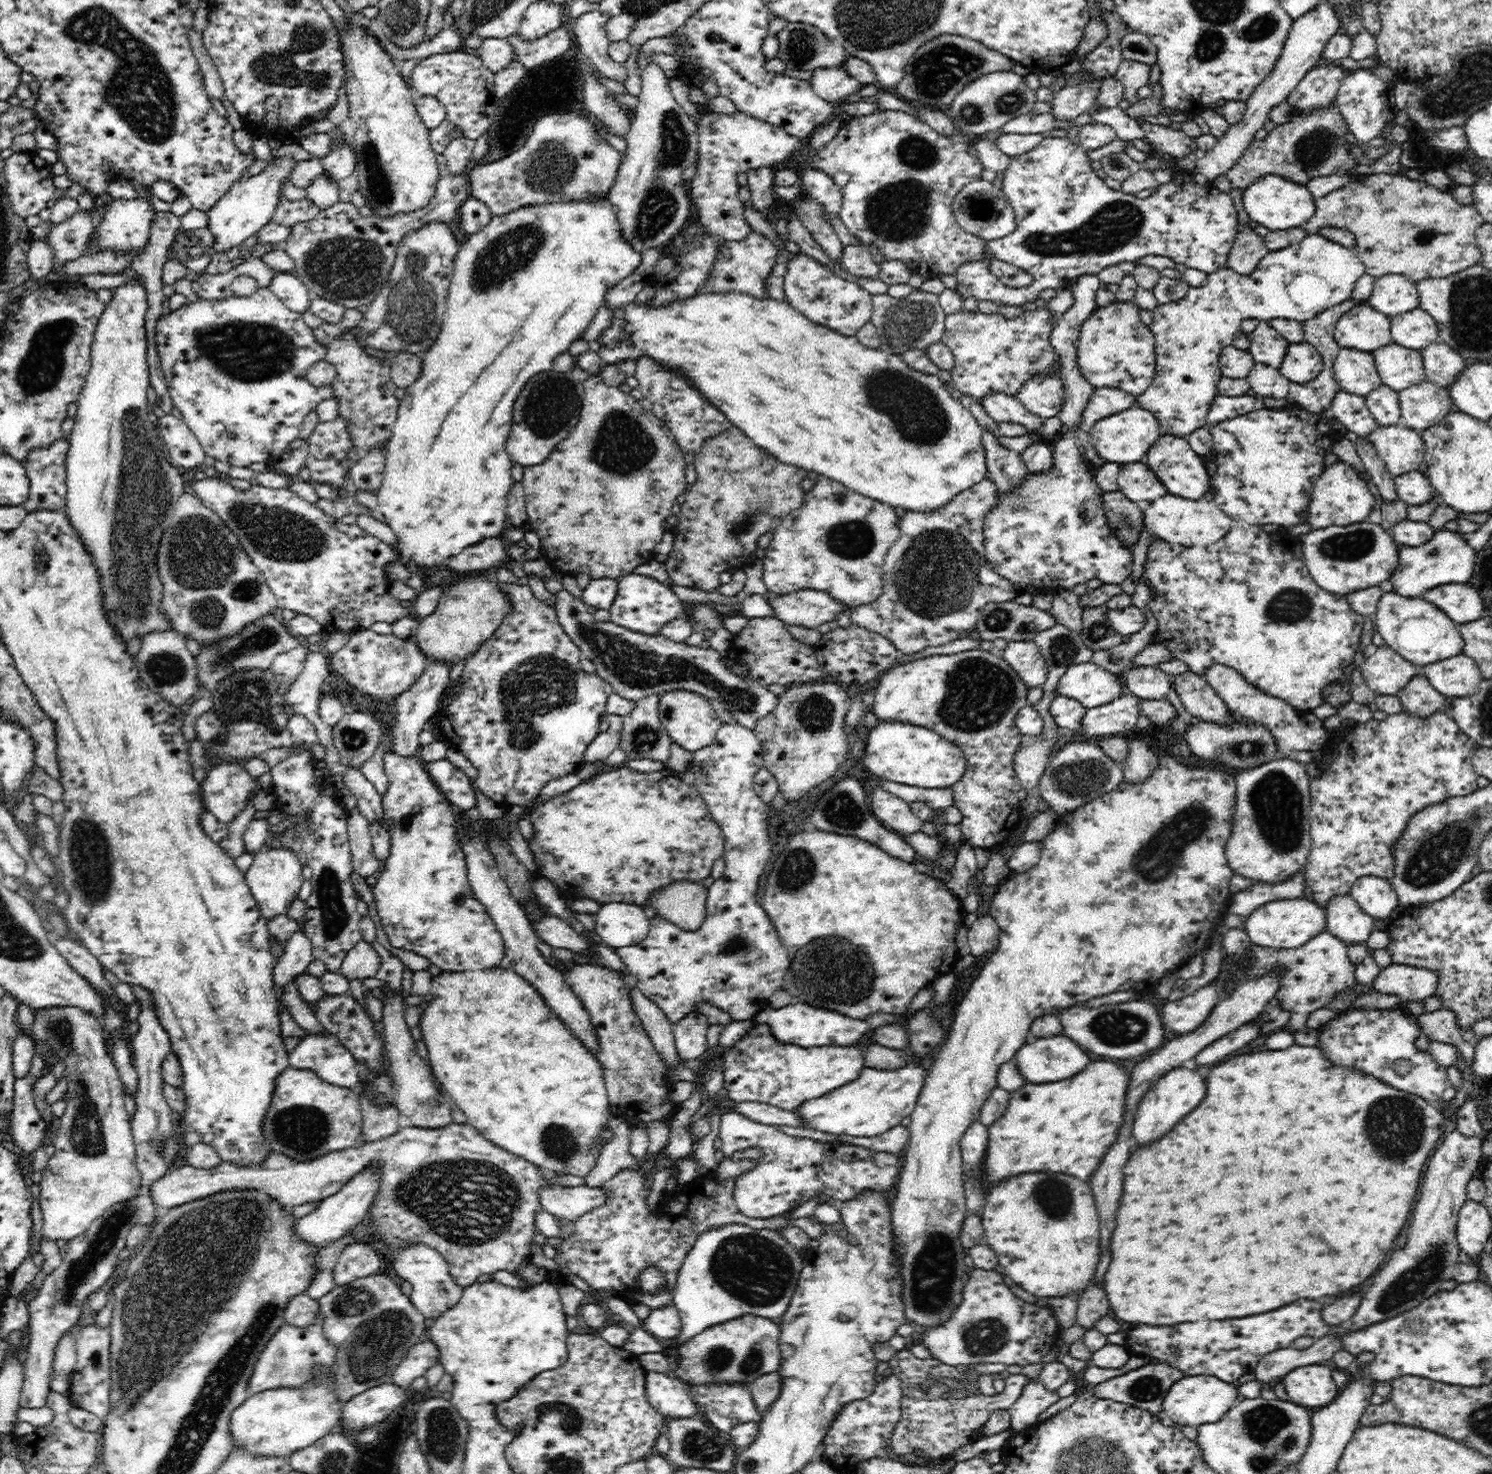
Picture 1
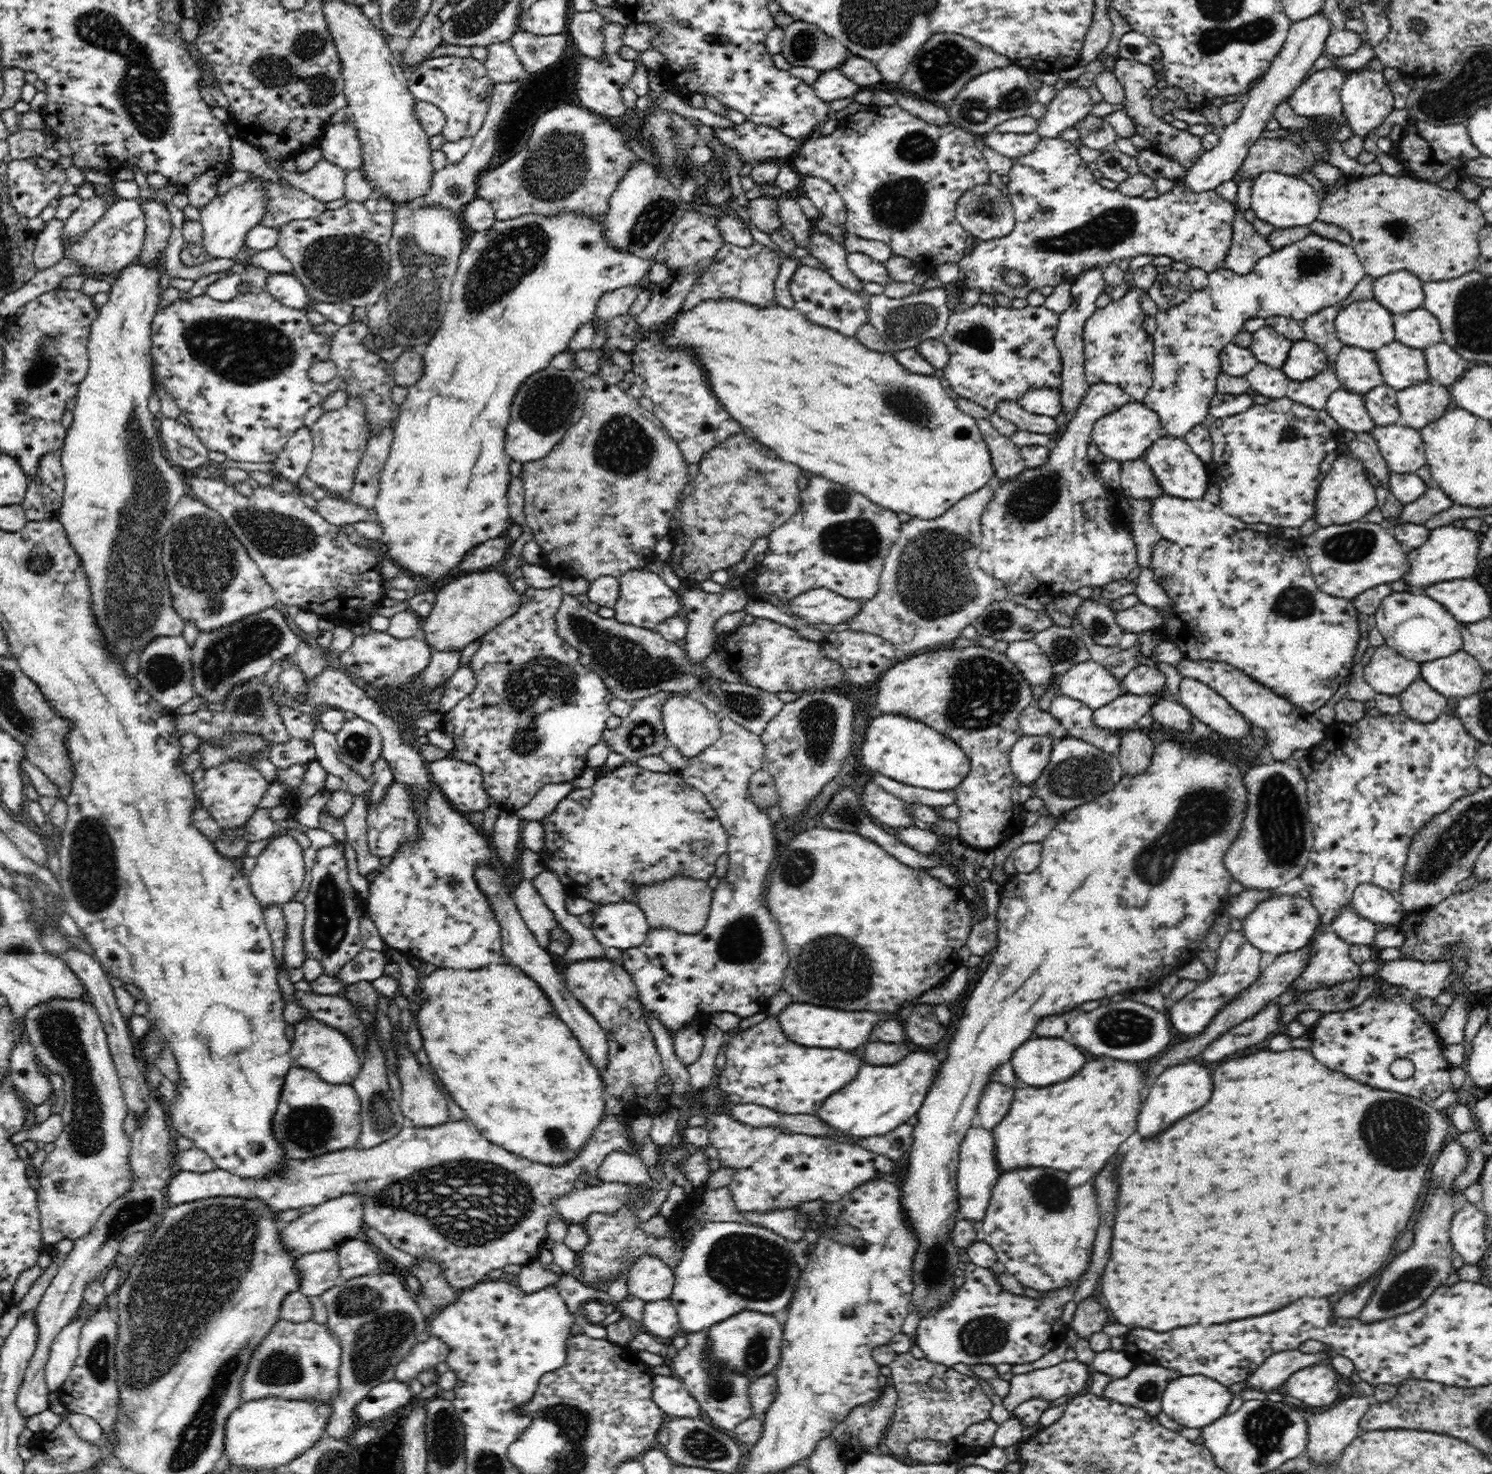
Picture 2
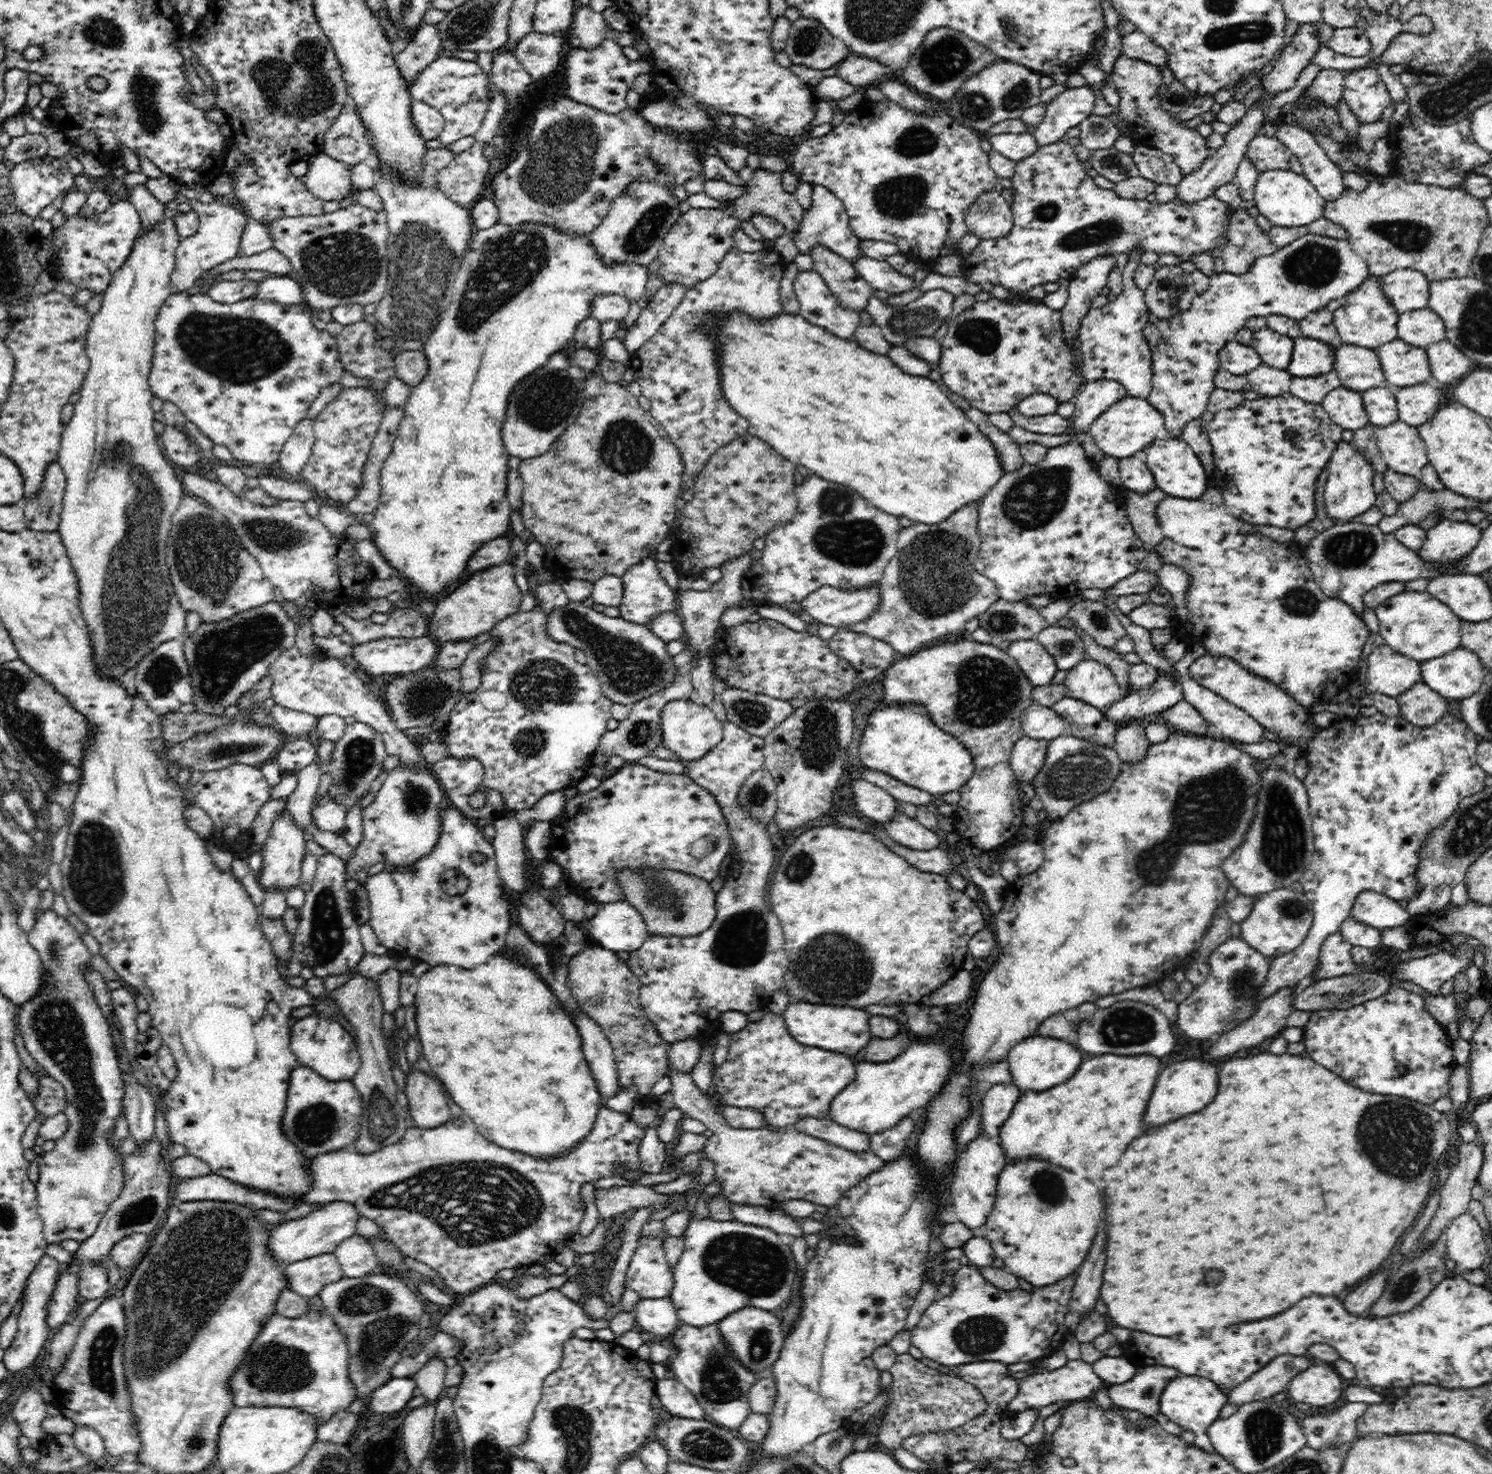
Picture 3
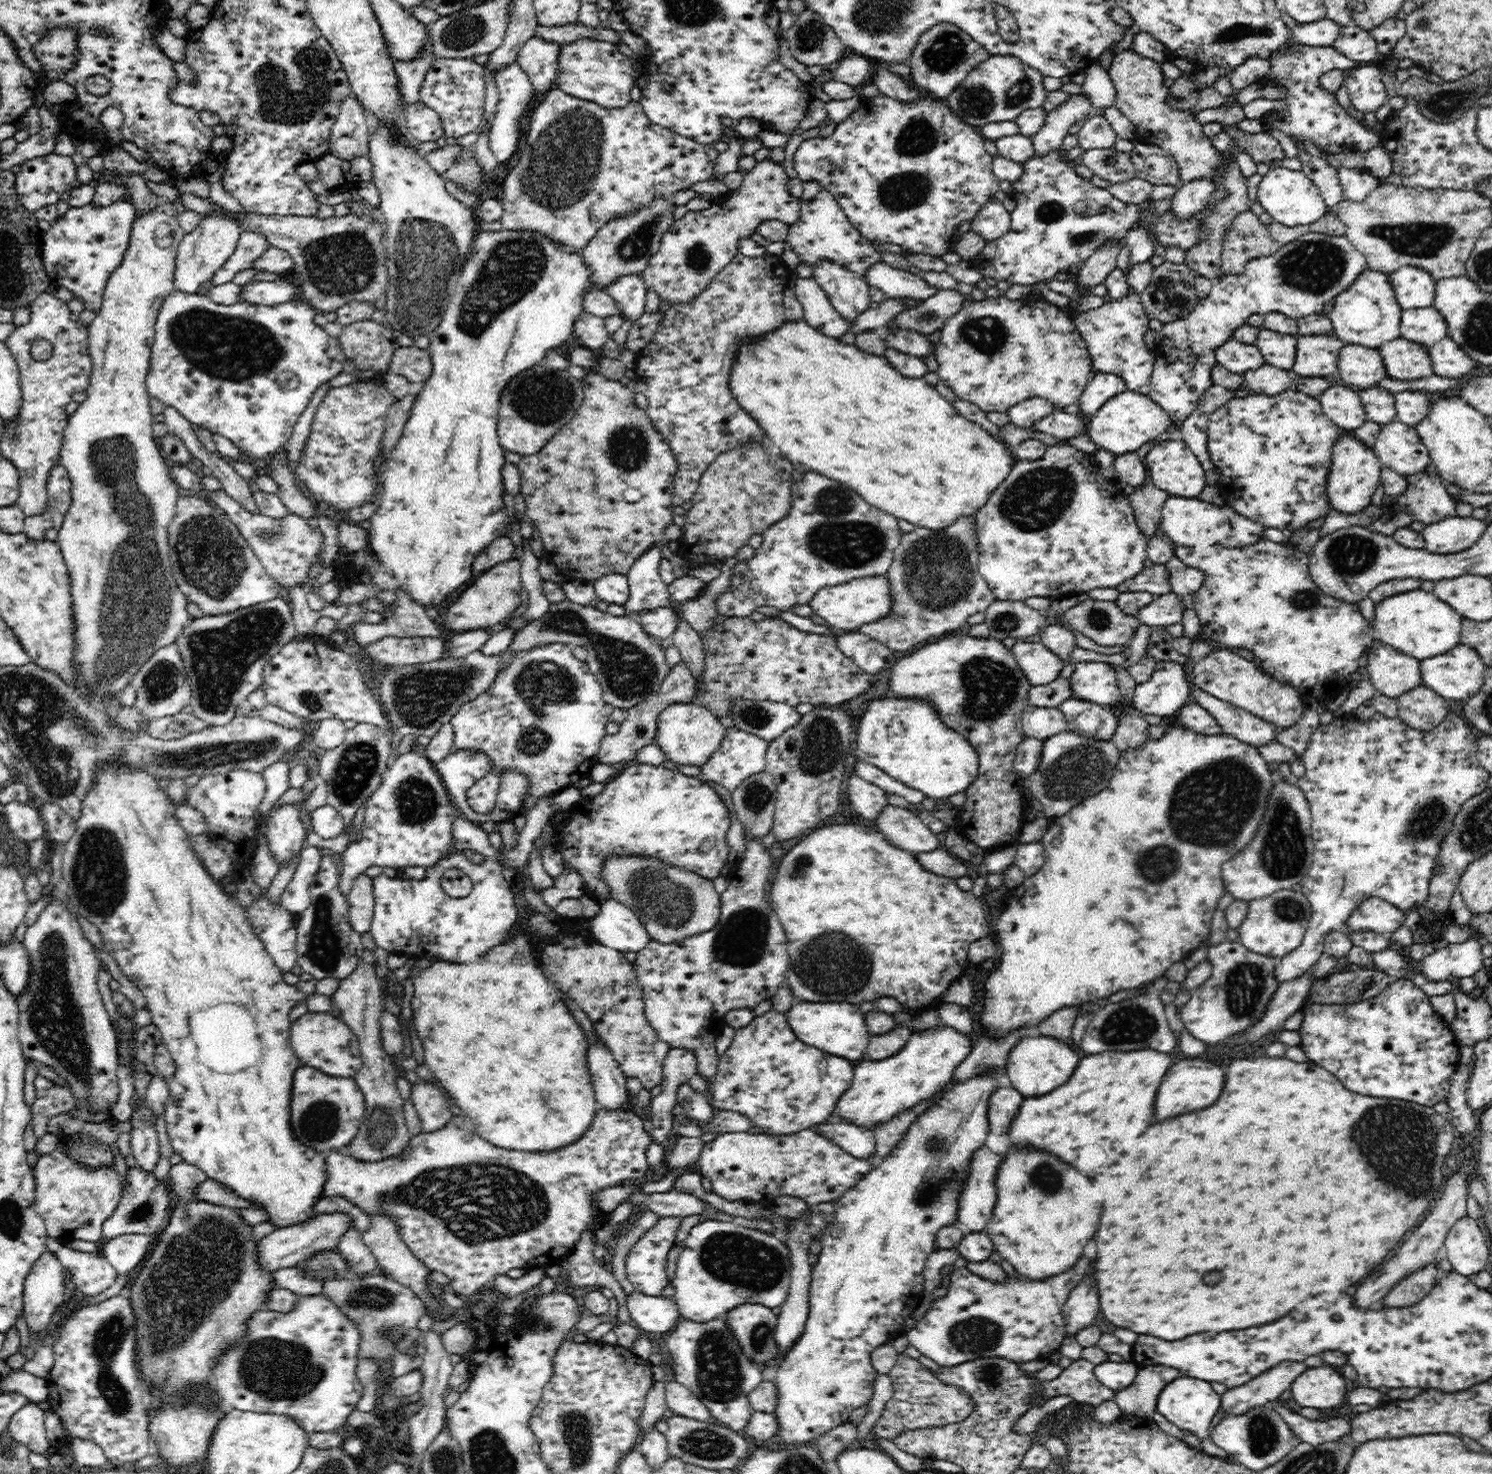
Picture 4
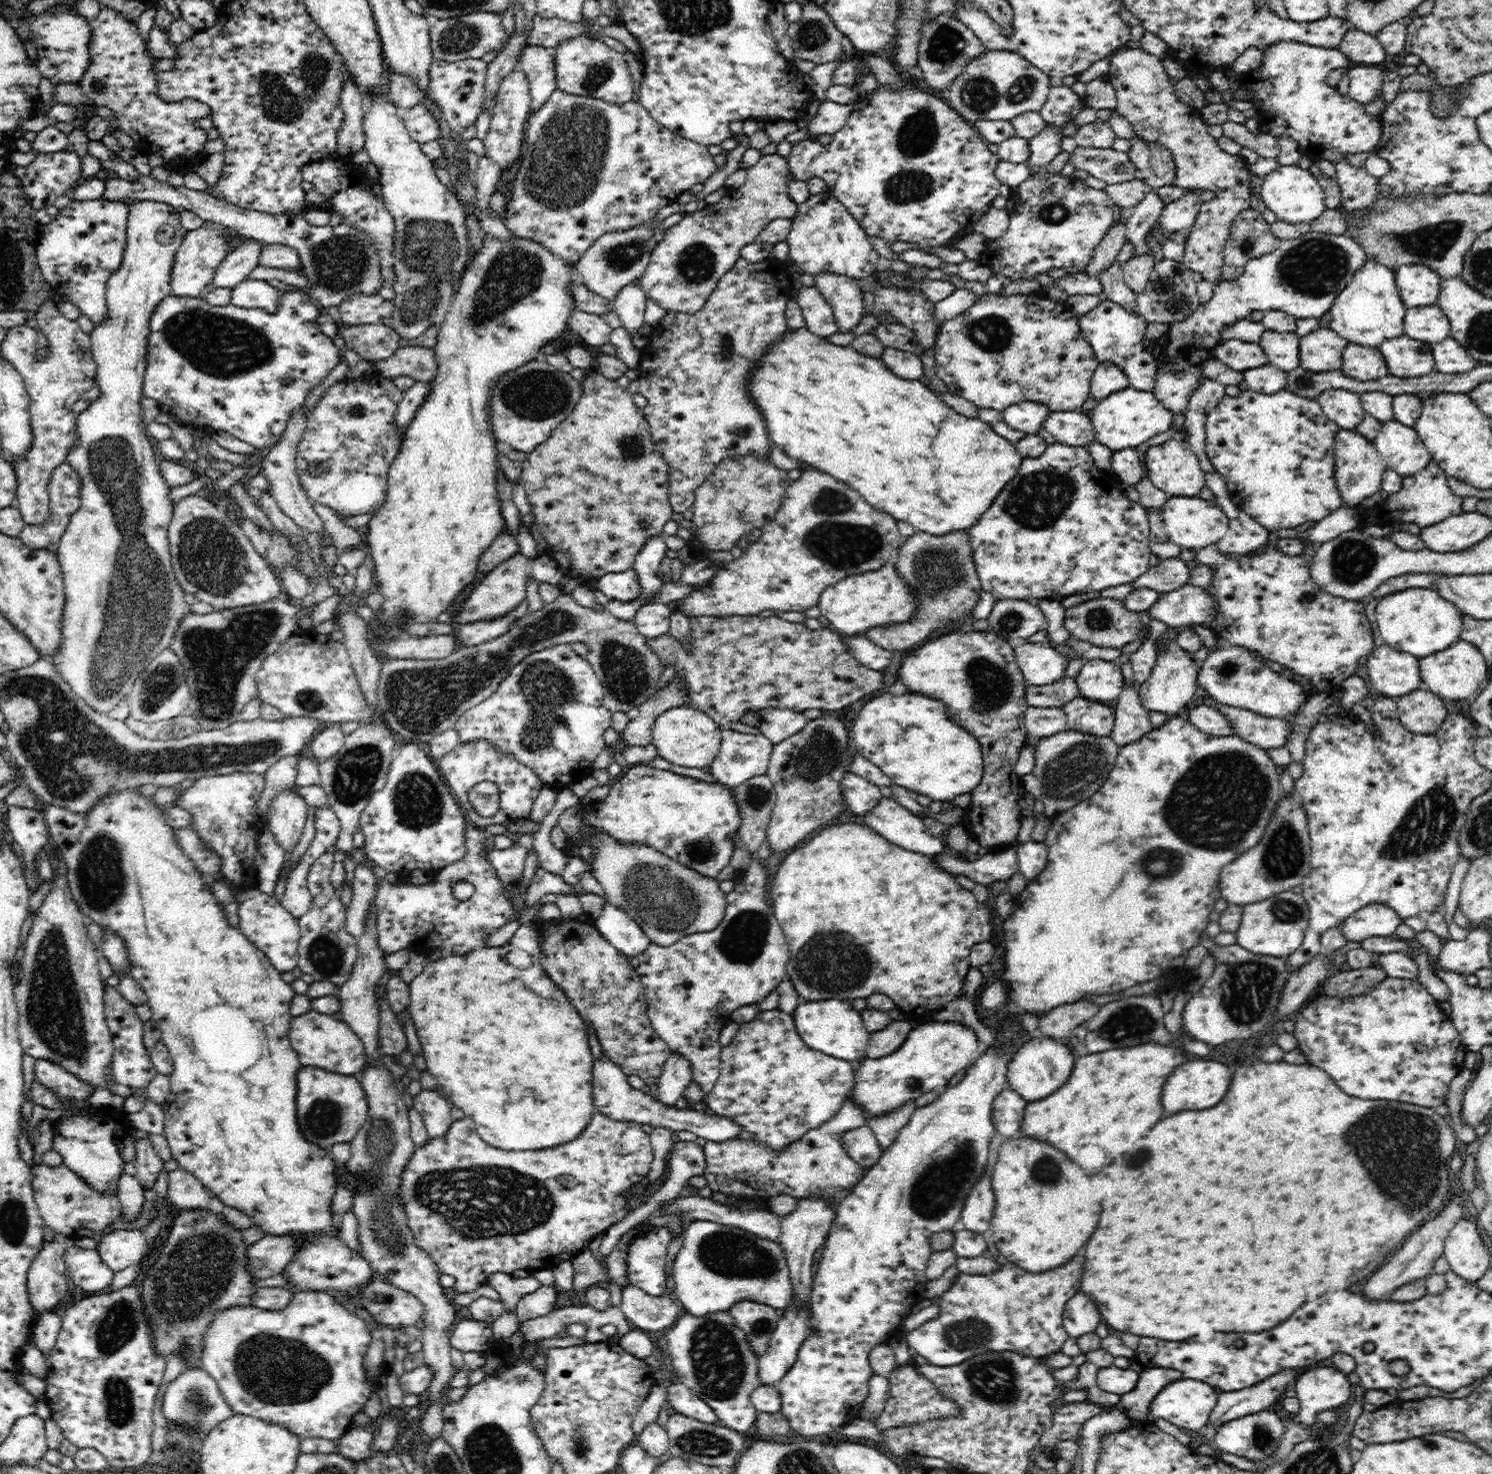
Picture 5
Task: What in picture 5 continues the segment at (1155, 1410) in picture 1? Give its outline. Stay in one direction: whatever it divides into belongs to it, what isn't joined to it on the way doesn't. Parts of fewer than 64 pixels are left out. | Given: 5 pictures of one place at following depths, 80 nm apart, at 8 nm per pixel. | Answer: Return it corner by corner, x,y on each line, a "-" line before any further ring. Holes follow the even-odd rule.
1152,1368
1144,1370
1140,1374
1140,1380
1134,1390
1120,1396
1118,1408
1132,1420
1147,1419
1150,1402
1165,1386
1171,1382
1180,1380
1182,1374
1176,1370
1164,1370
1164,1368

